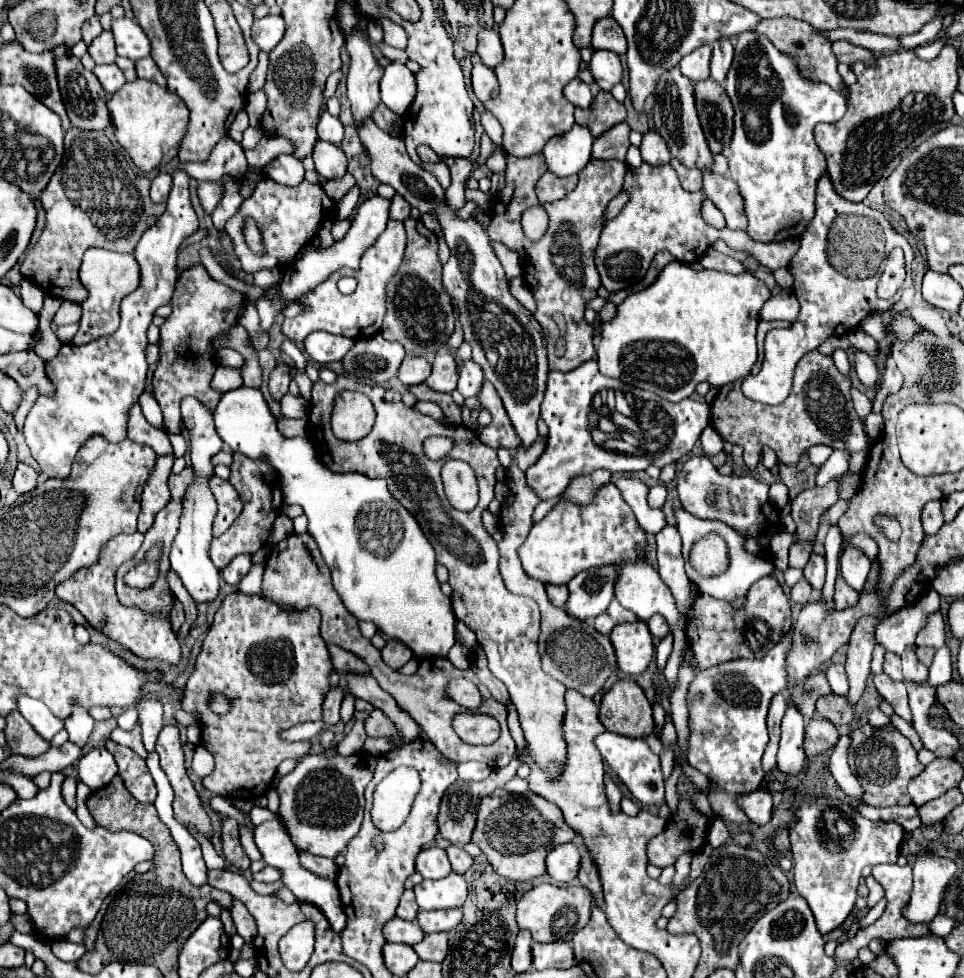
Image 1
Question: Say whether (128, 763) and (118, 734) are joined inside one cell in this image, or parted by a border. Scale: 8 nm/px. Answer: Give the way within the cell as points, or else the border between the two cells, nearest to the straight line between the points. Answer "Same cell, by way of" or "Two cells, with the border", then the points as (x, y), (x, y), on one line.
Two cells, with the border (111, 740), (117, 743), (117, 745), (132, 749), (139, 757), (146, 760)

